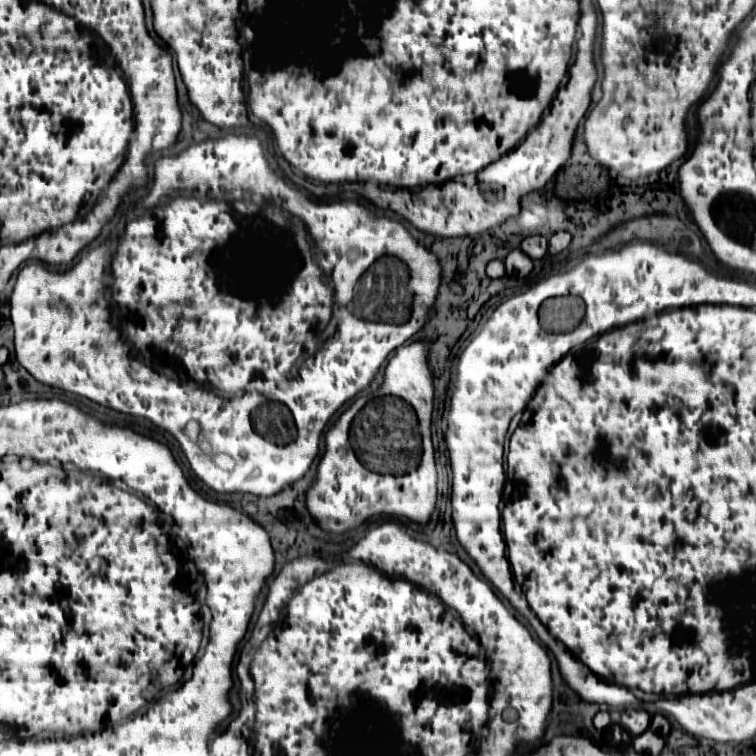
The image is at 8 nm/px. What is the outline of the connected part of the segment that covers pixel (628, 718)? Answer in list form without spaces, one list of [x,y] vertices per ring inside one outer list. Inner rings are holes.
[[[628,707],[622,713],[622,727],[632,735],[640,735],[650,727],[650,715],[644,709]]]

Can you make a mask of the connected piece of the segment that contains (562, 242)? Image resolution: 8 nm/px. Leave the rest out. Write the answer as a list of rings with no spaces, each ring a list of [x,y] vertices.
[[[566,231],[554,233],[554,235],[550,237],[550,253],[556,255],[556,253],[564,251],[564,249],[570,245],[570,241],[572,241],[572,235],[570,235],[570,233],[566,233]]]

